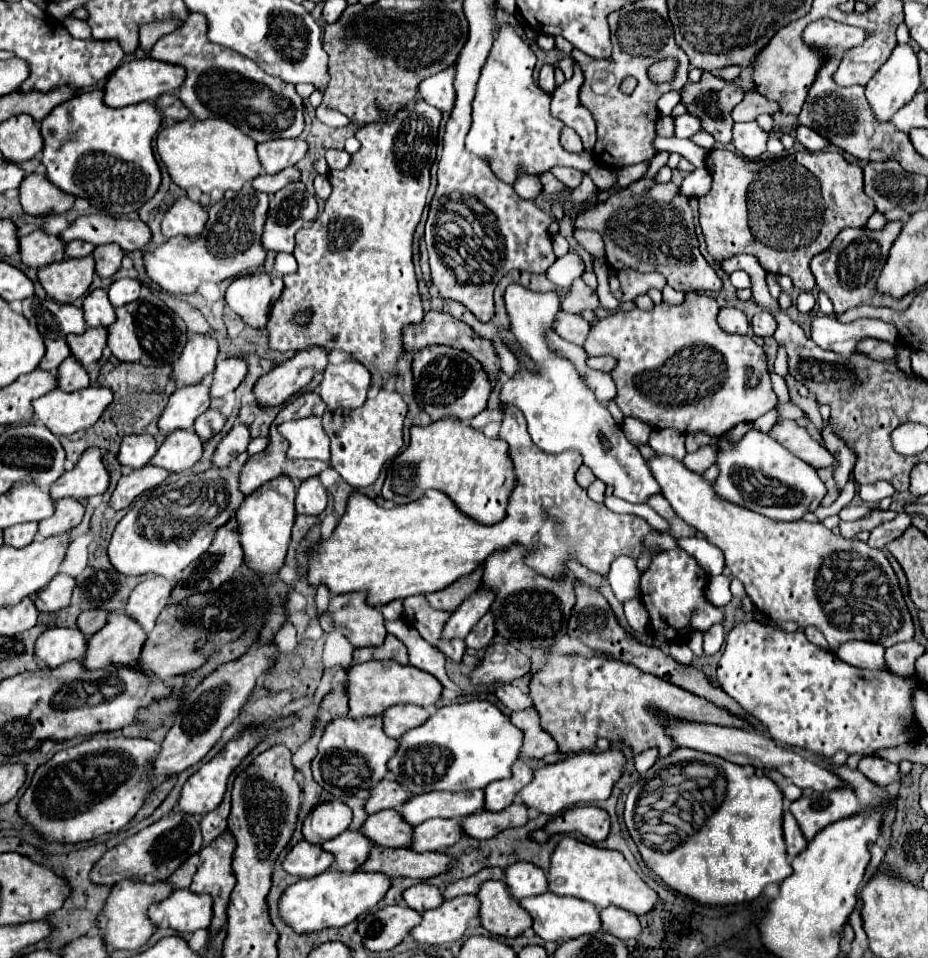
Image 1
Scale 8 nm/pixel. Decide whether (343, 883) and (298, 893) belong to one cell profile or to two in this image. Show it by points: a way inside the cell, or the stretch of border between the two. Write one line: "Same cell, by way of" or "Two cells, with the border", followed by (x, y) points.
Same cell, by way of (320, 886)

